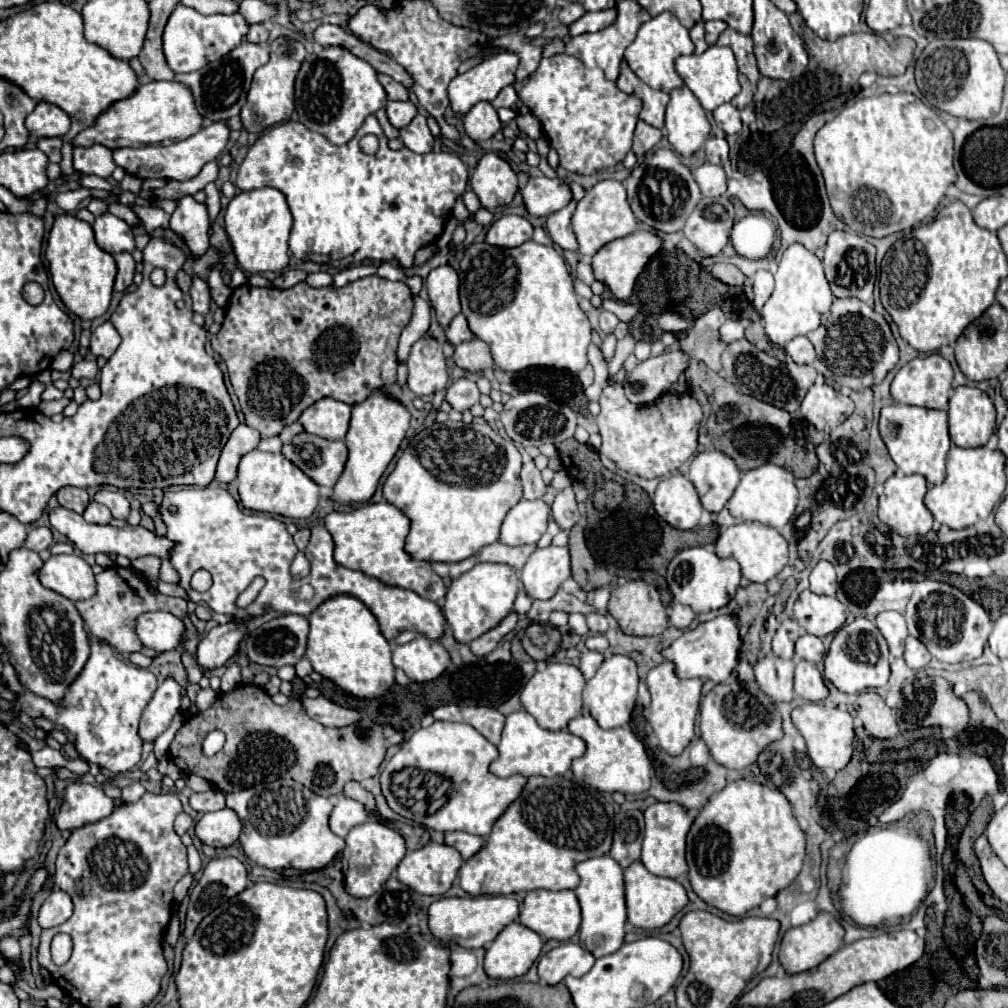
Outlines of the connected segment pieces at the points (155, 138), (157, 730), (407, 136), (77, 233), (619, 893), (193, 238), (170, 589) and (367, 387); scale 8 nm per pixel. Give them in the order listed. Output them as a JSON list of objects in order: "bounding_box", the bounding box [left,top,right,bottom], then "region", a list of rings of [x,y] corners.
[{"bounding_box":[73,82,201,150],"region":[[[149,82],[137,86],[137,90],[123,100],[113,102],[105,112],[101,112],[93,126],[81,130],[73,138],[73,146],[89,148],[93,144],[107,146],[111,150],[123,146],[145,146],[145,144],[173,144],[177,140],[193,136],[199,132],[201,116],[193,104],[193,94],[189,88],[177,82]]]},{"bounding_box":[139,678,181,742],"region":[[[167,678],[163,684],[159,684],[151,702],[143,710],[143,718],[139,724],[139,738],[143,742],[155,742],[155,738],[169,728],[173,716],[179,710],[179,702],[181,702],[181,686],[175,680]]]},{"bounding_box":[399,114,433,154],"region":[[[417,114],[409,126],[401,128],[399,130],[399,138],[403,140],[403,144],[417,152],[417,154],[425,154],[425,152],[431,152],[433,150],[433,134],[429,132],[429,126],[427,126],[427,118],[423,114]]]},{"bounding_box":[45,214,117,320],"region":[[[71,214],[57,216],[49,232],[45,256],[49,260],[49,272],[51,272],[53,286],[59,298],[63,300],[63,304],[73,314],[77,314],[83,320],[93,320],[107,312],[111,294],[113,294],[113,280],[117,274],[117,266],[115,266],[113,256],[97,246],[93,228],[87,222]]]},{"bounding_box":[575,856,625,958],"region":[[[597,856],[583,860],[575,866],[581,882],[575,888],[575,894],[581,904],[581,928],[579,928],[579,944],[589,950],[595,958],[605,954],[613,954],[621,948],[625,938],[625,890],[623,890],[623,870],[611,856]]]},{"bounding_box":[171,196,209,258],"region":[[[185,196],[179,200],[171,216],[171,230],[185,242],[193,258],[201,258],[209,250],[209,216],[207,206]]]},{"bounding_box":[157,582,187,600],"region":[[[159,582],[159,588],[157,588],[161,594],[165,596],[181,596],[187,600],[187,592],[179,586],[179,584],[165,584],[165,582]]]},{"bounding_box":[211,276,413,438],"region":[[[381,276],[359,278],[345,288],[313,288],[307,282],[299,282],[279,290],[243,284],[233,290],[221,330],[211,336],[211,348],[227,364],[229,382],[239,398],[247,426],[259,430],[261,438],[271,438],[297,422],[301,412],[321,398],[329,396],[353,406],[363,402],[373,390],[397,382],[397,344],[401,330],[411,320],[411,312],[413,294],[409,286]]]}]

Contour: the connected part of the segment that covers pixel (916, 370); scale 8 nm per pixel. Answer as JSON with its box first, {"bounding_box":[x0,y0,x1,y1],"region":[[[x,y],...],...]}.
{"bounding_box":[891,354,953,410],"region":[[[929,354],[929,356],[923,356],[923,358],[911,360],[909,364],[905,364],[895,374],[895,378],[891,382],[891,398],[895,402],[899,402],[899,404],[947,410],[951,384],[953,384],[953,368],[951,368],[951,364],[945,358],[941,358],[939,354]]]}

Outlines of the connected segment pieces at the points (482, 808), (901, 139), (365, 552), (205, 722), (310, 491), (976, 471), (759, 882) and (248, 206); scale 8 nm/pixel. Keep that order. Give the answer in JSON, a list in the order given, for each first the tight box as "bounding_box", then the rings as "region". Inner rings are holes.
[{"bounding_box":[379,722,525,838],"region":[[[433,722],[429,728],[419,728],[405,740],[399,752],[387,762],[379,776],[381,792],[389,808],[403,818],[439,832],[461,830],[485,838],[493,820],[505,812],[525,786],[523,776],[493,776],[489,764],[495,758],[497,748],[469,724]],[[405,768],[419,770],[421,778],[401,778]]]},{"bounding_box":[815,92,957,238],"region":[[[899,92],[899,94],[881,94],[881,96],[875,96],[875,98],[861,98],[853,106],[845,108],[837,118],[833,118],[831,122],[827,122],[817,132],[817,136],[815,136],[815,158],[817,158],[817,164],[819,164],[823,180],[825,180],[825,188],[827,188],[829,200],[831,200],[833,214],[839,220],[843,220],[853,232],[865,234],[865,236],[871,236],[871,238],[885,238],[889,234],[895,234],[895,232],[919,226],[927,216],[931,216],[935,212],[935,208],[939,206],[941,198],[945,196],[947,186],[957,180],[957,174],[953,172],[953,136],[951,136],[949,128],[943,124],[943,120],[939,118],[939,114],[933,108],[925,106],[917,96],[905,94],[905,92]]]},{"bounding_box":[325,502,445,602],"region":[[[369,502],[351,512],[329,512],[325,516],[325,528],[333,536],[333,558],[337,564],[351,570],[361,570],[385,584],[413,590],[431,602],[441,602],[445,598],[443,580],[433,572],[431,564],[417,562],[405,554],[403,544],[409,534],[409,520],[399,508],[393,508],[393,504]]]},{"bounding_box":[169,684,385,796],"region":[[[239,684],[225,694],[221,692],[209,710],[189,716],[177,730],[169,754],[181,772],[205,778],[223,794],[277,778],[293,778],[315,794],[333,796],[341,794],[345,782],[359,782],[379,772],[385,758],[385,738],[381,726],[367,718],[345,728],[325,728],[305,714],[301,700],[289,700],[289,704],[277,706],[263,688]],[[215,728],[221,730],[227,740],[223,750],[209,758],[203,756],[201,742],[205,734]]]},{"bounding_box":[237,450,319,518],"region":[[[251,450],[239,462],[237,470],[237,488],[241,504],[247,510],[279,514],[287,518],[309,518],[319,502],[319,486],[305,476],[293,462],[289,462],[283,454]]]},{"bounding_box":[925,446,1005,530],"region":[[[951,446],[949,454],[947,454],[947,476],[945,476],[945,482],[943,482],[943,486],[933,486],[933,488],[927,490],[925,506],[929,508],[929,512],[933,514],[933,518],[939,524],[945,524],[945,526],[949,526],[953,530],[969,528],[977,520],[983,520],[983,518],[987,518],[993,512],[993,508],[1003,498],[1003,490],[1005,490],[1005,456],[999,450],[989,450],[987,446],[983,446],[983,448]]]},{"bounding_box":[687,780,805,916],"region":[[[737,780],[713,794],[693,820],[687,834],[687,864],[693,892],[709,906],[731,916],[743,916],[751,908],[759,906],[765,898],[777,896],[781,888],[787,888],[797,878],[803,860],[805,834],[793,816],[789,800],[781,792],[759,782]]]},{"bounding_box":[225,188,293,272],"region":[[[259,188],[249,192],[239,192],[225,212],[225,232],[231,240],[237,264],[249,272],[283,272],[289,264],[289,232],[293,226],[293,216],[287,206],[285,196],[275,188]]]}]

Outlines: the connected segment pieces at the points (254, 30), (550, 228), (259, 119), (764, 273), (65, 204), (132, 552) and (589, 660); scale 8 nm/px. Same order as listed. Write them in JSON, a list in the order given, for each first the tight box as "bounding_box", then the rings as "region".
[{"bounding_box":[247,24,269,46],"region":[[[253,24],[247,32],[247,42],[255,42],[255,44],[265,46],[267,38],[269,38],[269,30],[263,24]]]},{"bounding_box":[547,201,577,250],"region":[[[572,201],[559,212],[551,214],[547,218],[547,232],[551,236],[551,240],[561,246],[563,250],[577,250],[577,240],[575,240],[575,234],[573,234],[573,228],[571,228],[571,214],[573,214],[573,208],[576,208],[577,202]]]},{"bounding_box":[241,38,307,134],"region":[[[277,38],[271,42],[271,58],[267,64],[257,68],[257,72],[253,76],[253,84],[247,92],[247,102],[241,110],[241,122],[247,132],[261,134],[271,126],[289,120],[289,116],[295,110],[293,86],[295,86],[295,78],[297,78],[299,68],[305,62],[305,56],[307,56],[307,50],[303,48],[303,44],[299,40]]]},{"bounding_box":[753,270,773,312],"region":[[[759,270],[753,276],[753,290],[755,293],[753,306],[757,312],[761,312],[763,304],[769,300],[769,296],[773,292],[773,274],[769,270]]]},{"bounding_box":[54,187,110,212],"region":[[[82,187],[77,190],[69,190],[66,192],[59,192],[56,194],[54,201],[65,212],[75,211],[78,205],[87,197],[106,199],[110,195],[110,192],[105,190],[89,190]]]},{"bounding_box":[49,508,173,560],"region":[[[55,508],[49,512],[49,520],[51,526],[55,530],[59,530],[63,536],[67,536],[75,548],[79,548],[83,554],[107,554],[107,556],[127,556],[129,560],[139,558],[139,556],[147,556],[153,554],[157,558],[169,558],[169,548],[173,548],[173,542],[169,538],[159,538],[157,534],[145,530],[143,526],[123,526],[123,528],[115,528],[115,526],[97,526],[97,524],[89,524],[85,522],[85,518],[77,512],[65,510],[65,508]]]},{"bounding_box":[579,650,603,680],"region":[[[587,650],[587,652],[581,654],[581,666],[579,666],[579,670],[583,672],[585,680],[589,680],[589,678],[595,676],[597,668],[601,666],[601,662],[603,662],[603,654],[599,654],[599,652]]]}]

